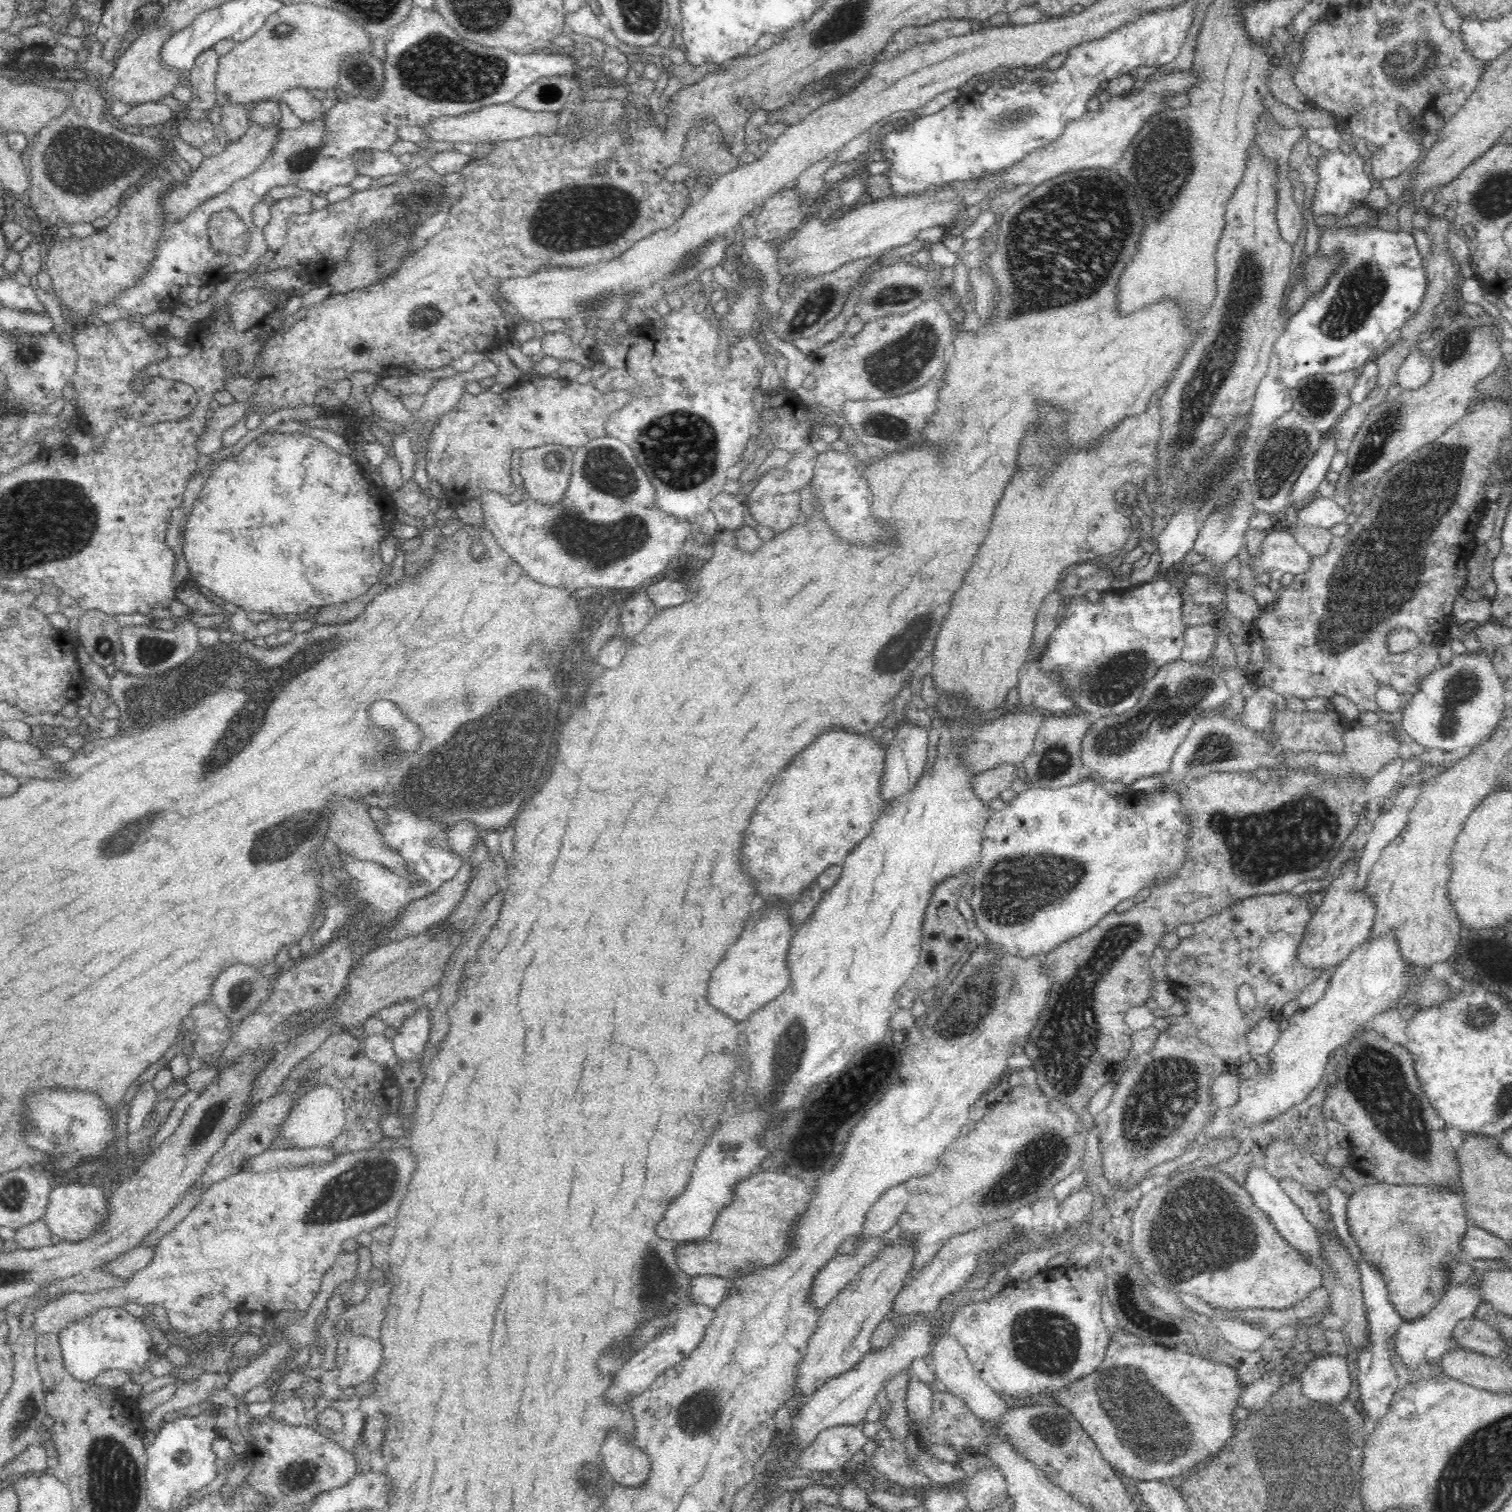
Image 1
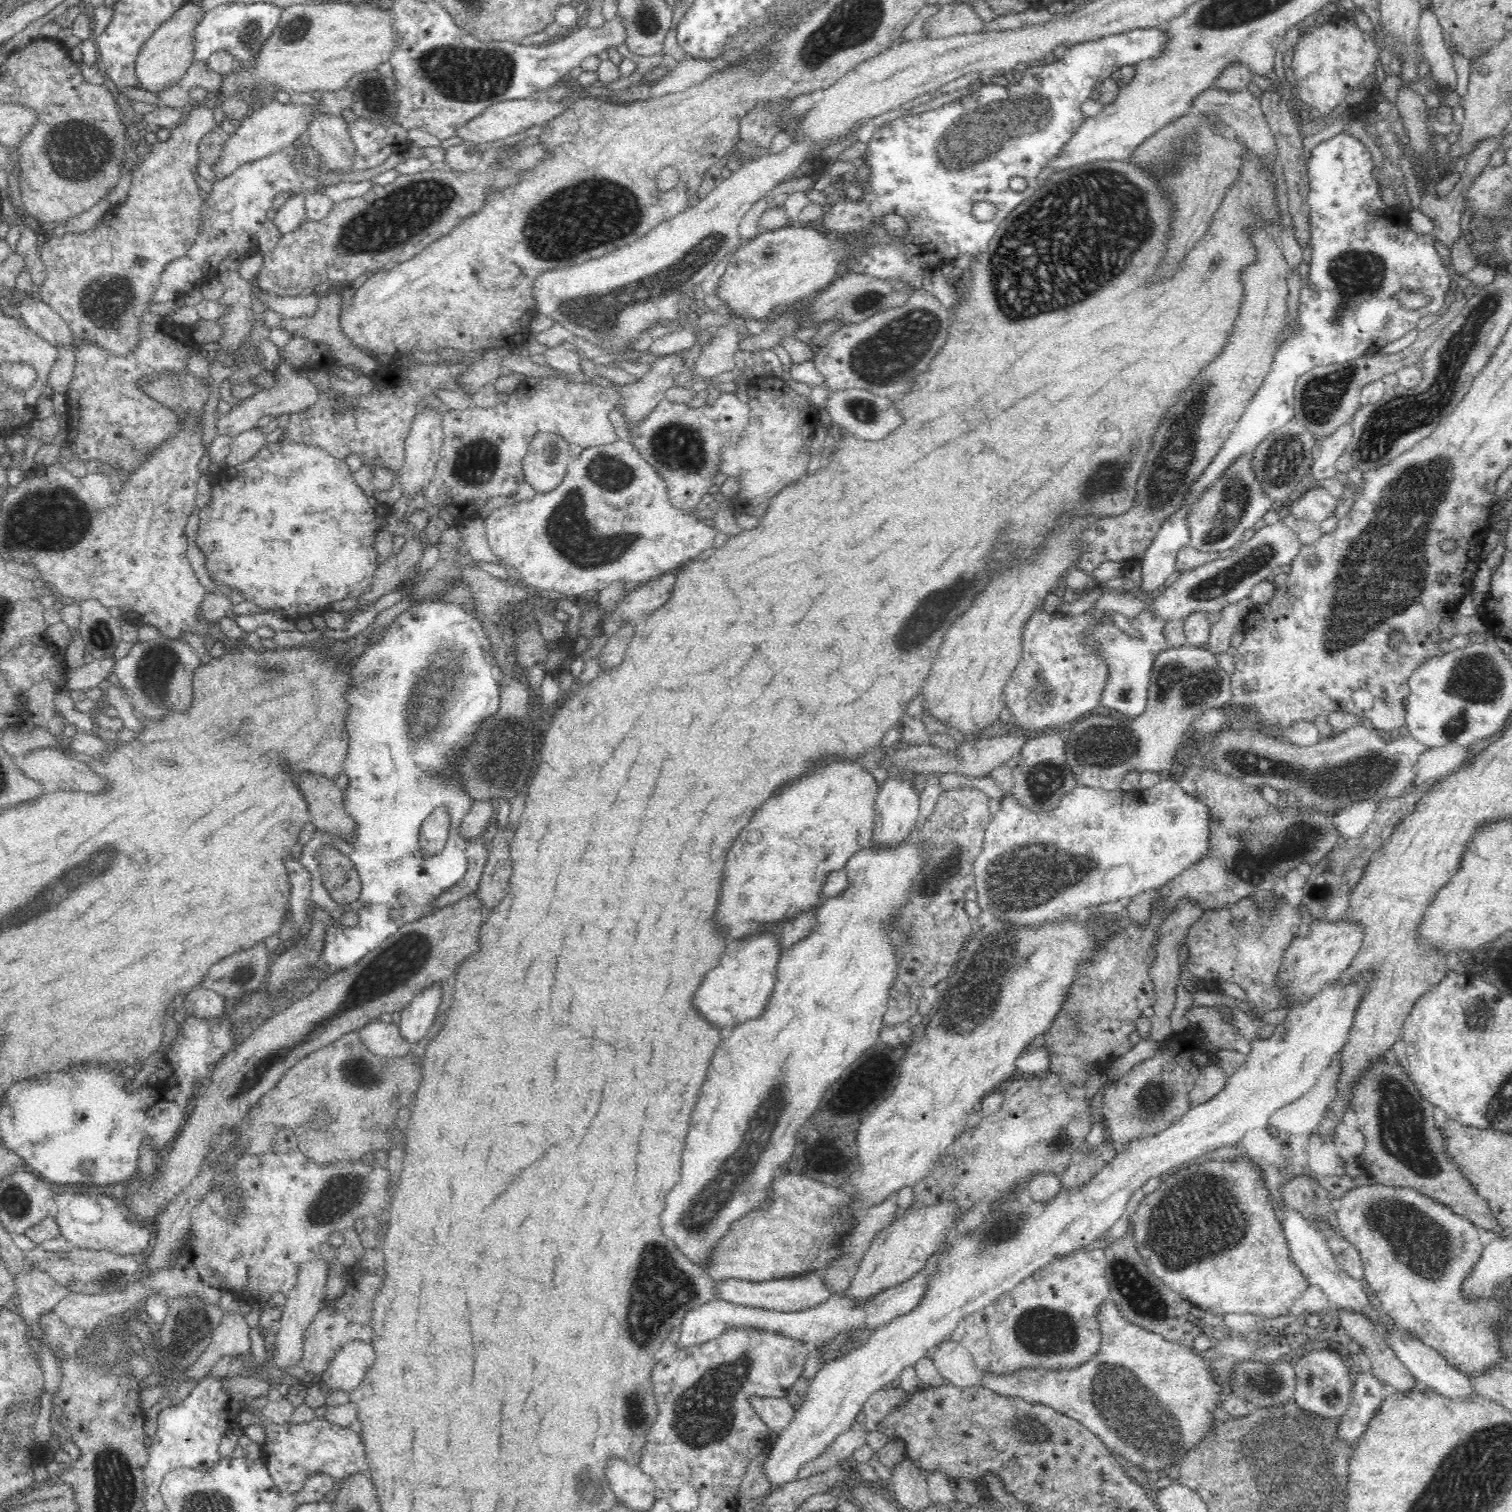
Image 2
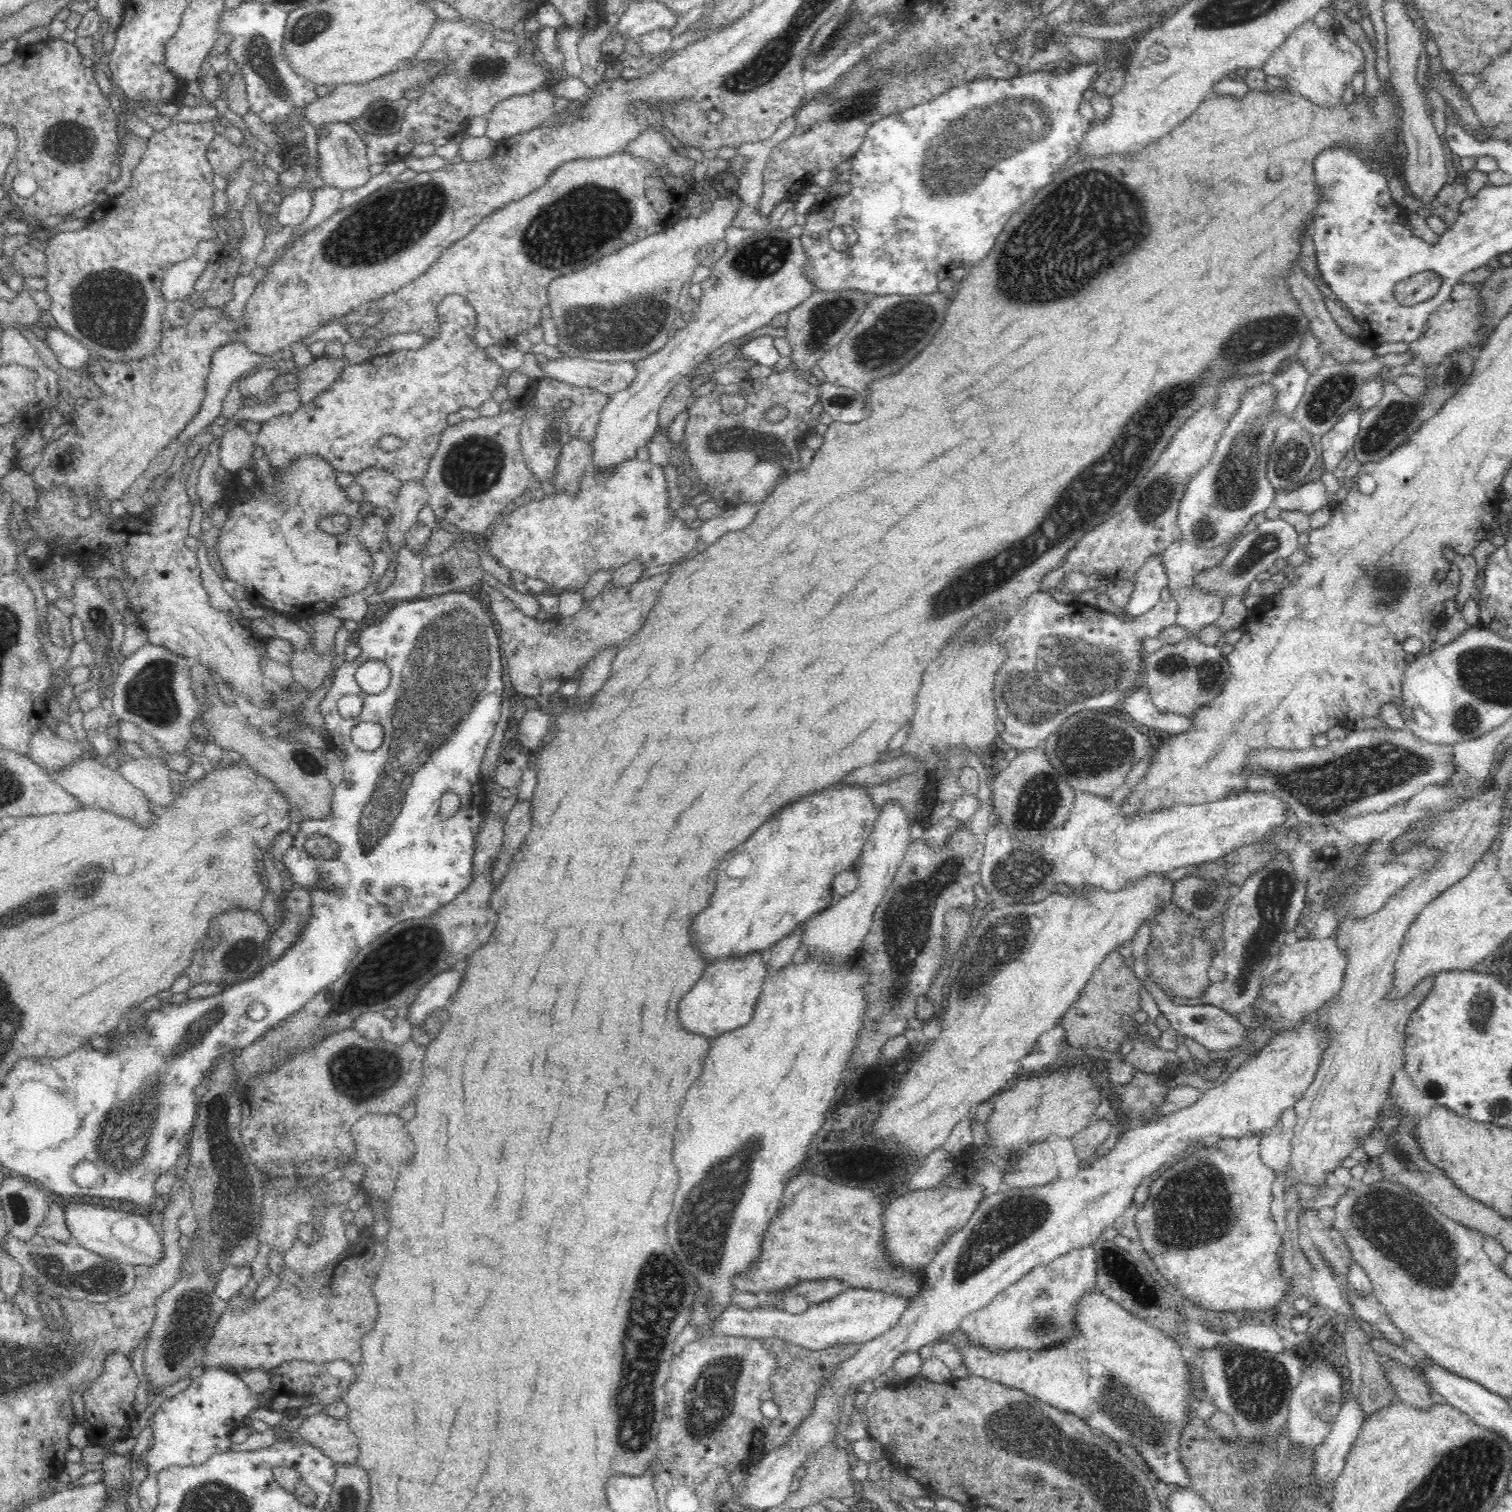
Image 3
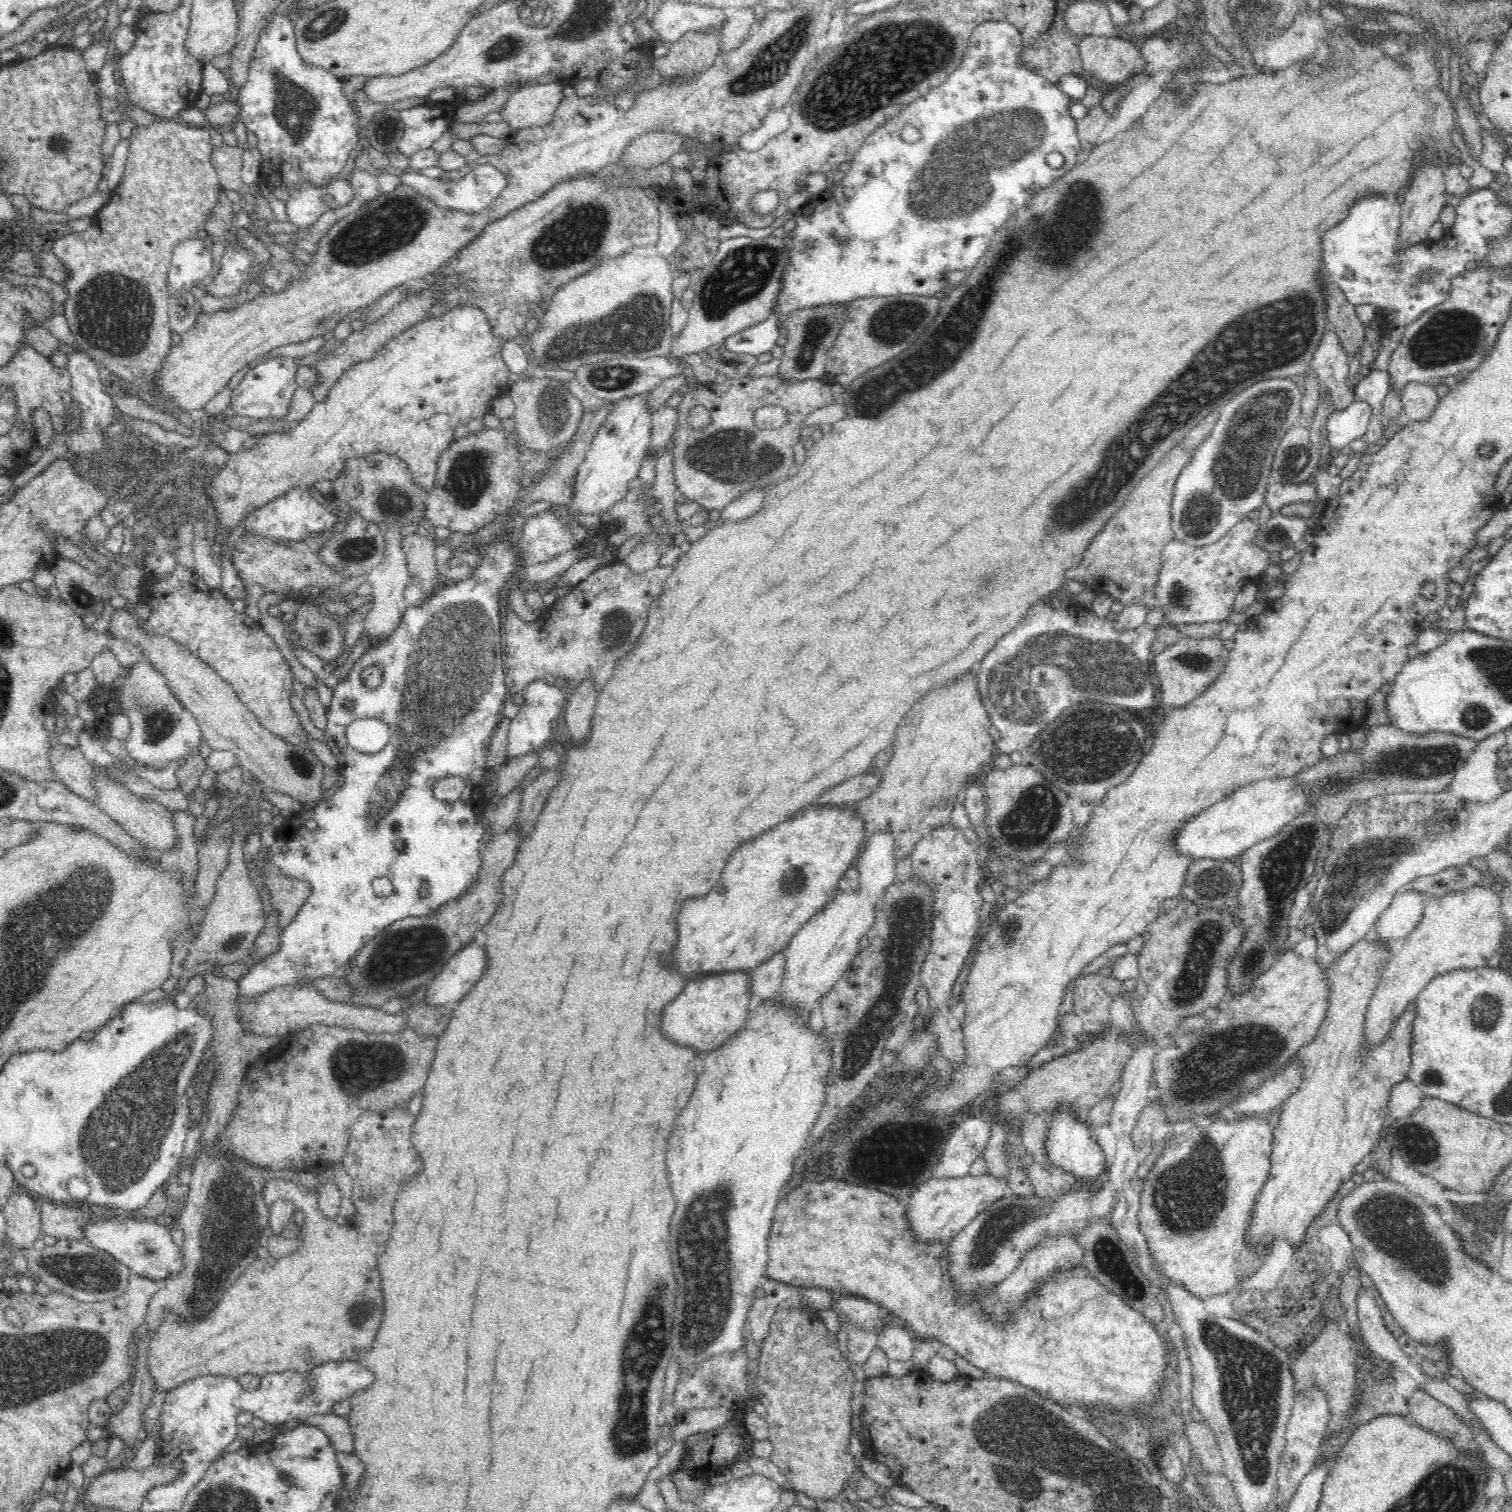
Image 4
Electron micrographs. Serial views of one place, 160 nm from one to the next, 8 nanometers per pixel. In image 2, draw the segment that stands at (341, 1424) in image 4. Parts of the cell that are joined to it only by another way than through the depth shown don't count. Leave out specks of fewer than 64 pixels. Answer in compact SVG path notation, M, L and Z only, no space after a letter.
M314 1418L311 1422L274 1425L264 1427L266 1438L261 1443L262 1455L267 1455L266 1466L278 1490L288 1493L302 1493L310 1474L323 1472L336 1481L341 1481L352 1474L367 1472L366 1460L358 1427L340 1427L325 1419Z

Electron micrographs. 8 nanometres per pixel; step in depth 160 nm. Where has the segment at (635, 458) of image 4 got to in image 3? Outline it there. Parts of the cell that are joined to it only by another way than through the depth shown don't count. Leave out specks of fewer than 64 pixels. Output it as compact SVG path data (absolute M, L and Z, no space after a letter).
M780 228L756 232L728 249L724 256L715 262L711 274L700 277L702 296L699 305L694 307L691 321L686 323L683 329L677 330L658 352L634 363L637 368L636 378L626 387L626 390L620 390L620 393L612 395L611 400L602 410L596 437L591 442L594 449L593 464L605 473L618 466L620 462L624 463L624 460L636 458L636 450L640 446L647 446L647 442L658 430L660 408L668 394L686 375L690 375L698 364L707 360L713 350L736 339L750 336L754 330L766 324L770 325L774 316L778 316L781 312L787 313L810 298L814 293L814 283L806 275L806 262L808 262L808 255L804 251L801 237L792 236Z

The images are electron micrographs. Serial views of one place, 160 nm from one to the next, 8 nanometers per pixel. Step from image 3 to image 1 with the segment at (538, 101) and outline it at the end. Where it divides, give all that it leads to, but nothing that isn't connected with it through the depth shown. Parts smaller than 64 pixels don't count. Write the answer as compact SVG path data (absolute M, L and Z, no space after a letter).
M511 102L485 106L470 113L459 114L455 117L440 117L432 119L423 126L424 132L435 142L470 142L482 144L485 141L513 141L528 136L548 136L557 129L558 112L534 112L514 106Z

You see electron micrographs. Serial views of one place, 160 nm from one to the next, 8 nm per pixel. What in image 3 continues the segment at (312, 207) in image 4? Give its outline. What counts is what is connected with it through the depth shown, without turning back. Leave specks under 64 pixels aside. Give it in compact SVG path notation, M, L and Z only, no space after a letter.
M303 185L297 187L290 196L283 198L278 209L275 210L273 220L277 226L293 227L302 224L312 209L313 193L303 189Z

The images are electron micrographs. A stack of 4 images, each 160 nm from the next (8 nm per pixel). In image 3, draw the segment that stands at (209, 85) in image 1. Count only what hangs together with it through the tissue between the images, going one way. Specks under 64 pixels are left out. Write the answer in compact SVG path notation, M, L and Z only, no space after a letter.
M209 121L195 123L172 122L164 130L155 131L151 137L147 138L146 150L133 170L129 187L122 194L109 197L108 202L99 207L99 212L89 220L84 228L76 231L55 231L47 242L44 250L47 260L44 290L50 295L51 303L46 316L66 334L82 342L93 356L102 357L117 363L137 362L144 356L152 354L156 347L160 346L164 330L161 322L164 320L163 314L167 305L167 300L161 293L162 279L166 269L177 262L190 258L196 252L196 248L202 240L217 238L216 230L212 227L215 189L212 179L215 176L215 172L207 159L208 145L212 142L215 134L214 124Z

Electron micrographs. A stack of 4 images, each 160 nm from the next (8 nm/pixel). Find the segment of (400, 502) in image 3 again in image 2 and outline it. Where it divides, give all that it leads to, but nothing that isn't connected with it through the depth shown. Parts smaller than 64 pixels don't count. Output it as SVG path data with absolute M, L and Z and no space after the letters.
M428 406L428 408L424 408L424 410L418 414L414 422L412 422L412 426L410 426L410 432L408 432L408 438L406 438L405 442L405 462L399 474L402 486L402 496L407 496L409 500L412 500L412 497L417 492L422 491L424 494L425 488L429 485L430 479L435 474L435 468L440 457L440 448L444 437L442 422L442 412L440 412L438 408L430 408L430 406Z

